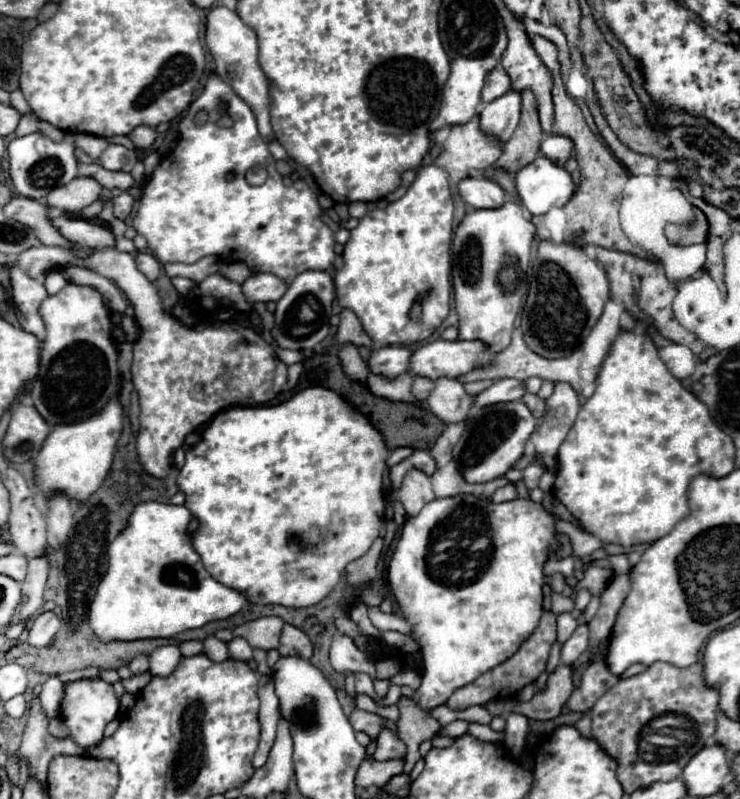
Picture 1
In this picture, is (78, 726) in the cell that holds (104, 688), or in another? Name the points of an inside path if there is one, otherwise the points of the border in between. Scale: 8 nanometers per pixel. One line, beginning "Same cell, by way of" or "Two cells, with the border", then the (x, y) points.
Same cell, by way of (75, 721)

